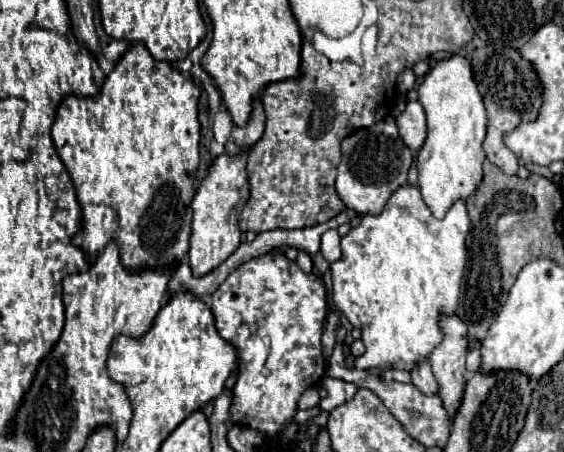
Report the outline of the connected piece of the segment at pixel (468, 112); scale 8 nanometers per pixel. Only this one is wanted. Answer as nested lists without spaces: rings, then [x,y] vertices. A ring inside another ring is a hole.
[[[455,53],[435,63],[435,67],[419,83],[419,101],[427,115],[427,139],[417,153],[419,189],[423,201],[437,219],[443,219],[455,199],[467,199],[479,179],[485,161],[483,141],[487,133],[487,109],[477,89],[471,59]]]

